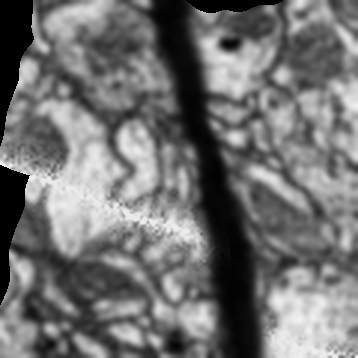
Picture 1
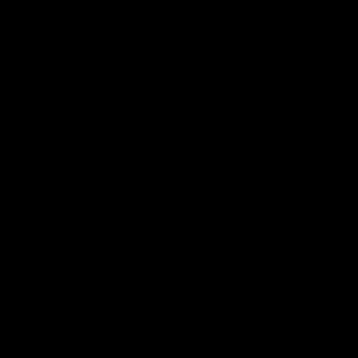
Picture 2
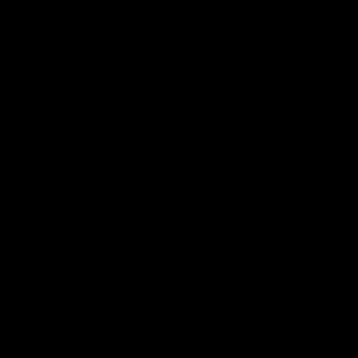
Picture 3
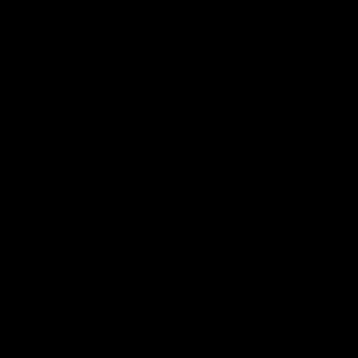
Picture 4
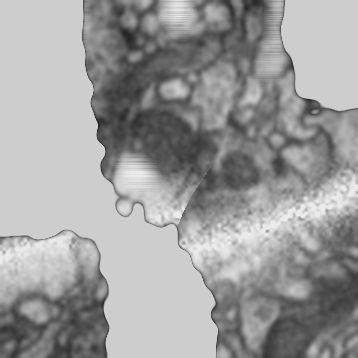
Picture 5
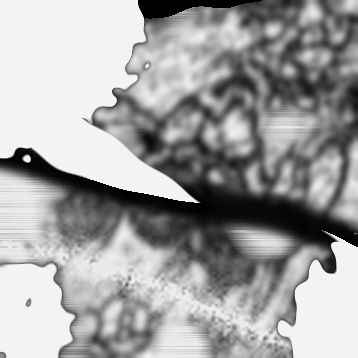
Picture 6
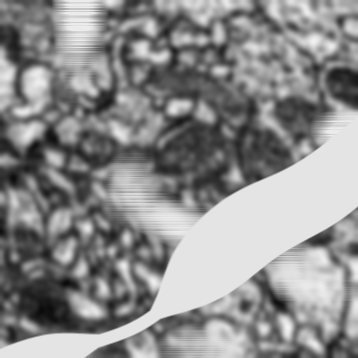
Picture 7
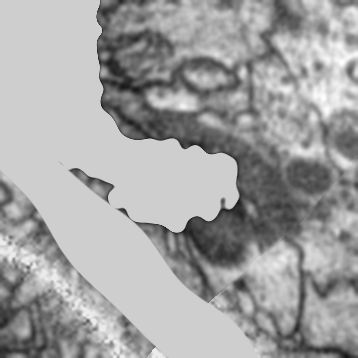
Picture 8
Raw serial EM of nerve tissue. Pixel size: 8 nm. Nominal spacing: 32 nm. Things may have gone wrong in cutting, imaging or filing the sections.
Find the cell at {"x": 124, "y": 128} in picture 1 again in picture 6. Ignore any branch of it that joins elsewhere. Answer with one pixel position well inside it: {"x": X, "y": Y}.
{"x": 326, "y": 173}

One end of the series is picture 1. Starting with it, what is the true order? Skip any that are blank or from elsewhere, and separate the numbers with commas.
1, 8, 7, 5, 6

